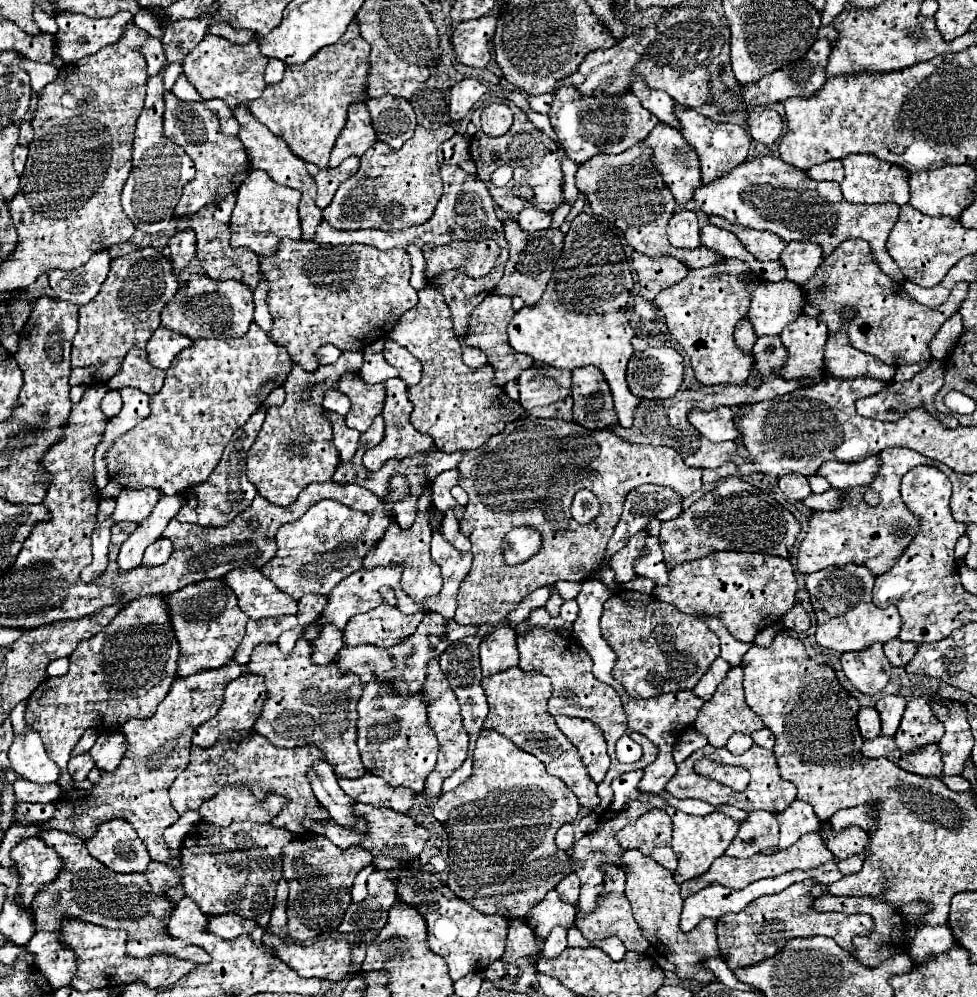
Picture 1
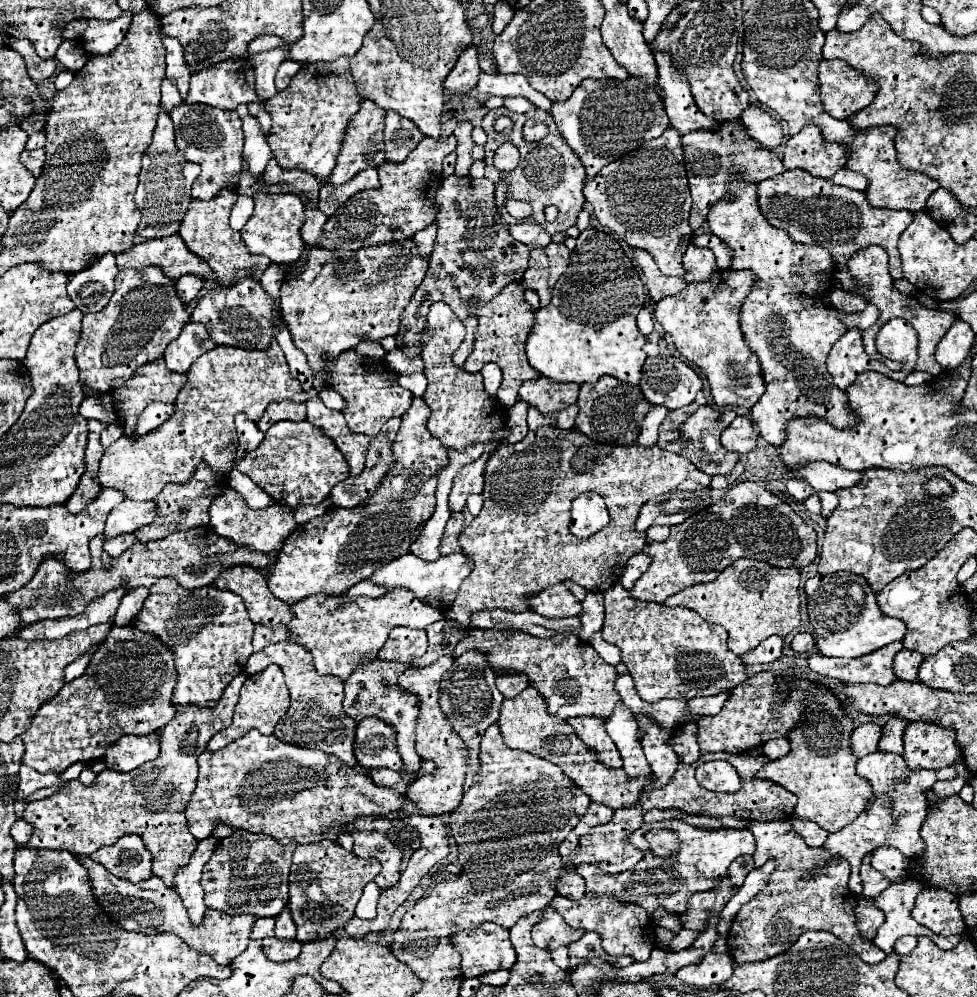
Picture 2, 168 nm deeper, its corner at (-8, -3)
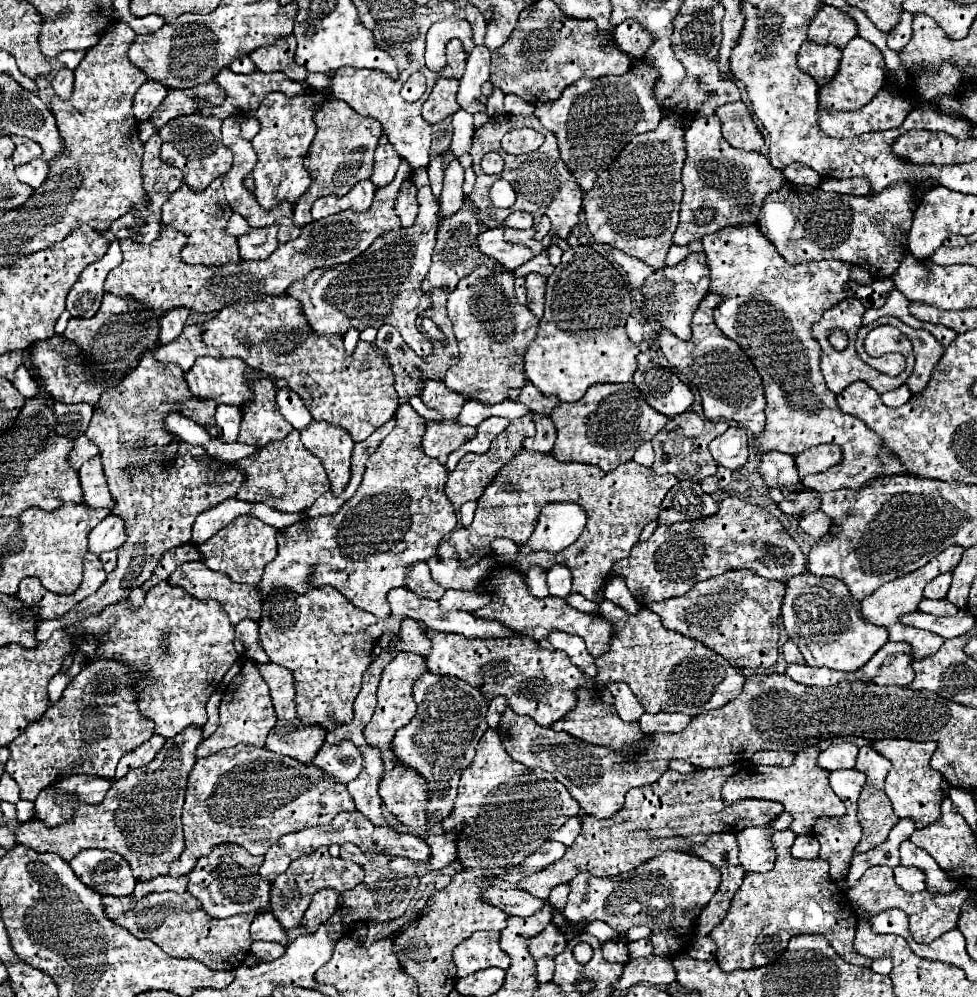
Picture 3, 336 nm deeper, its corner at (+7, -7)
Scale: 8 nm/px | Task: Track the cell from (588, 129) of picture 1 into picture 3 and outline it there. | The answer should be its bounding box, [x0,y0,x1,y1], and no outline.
[535,60,663,190]

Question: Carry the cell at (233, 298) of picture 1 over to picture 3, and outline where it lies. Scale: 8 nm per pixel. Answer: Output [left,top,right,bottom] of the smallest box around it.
[199,296,399,442]

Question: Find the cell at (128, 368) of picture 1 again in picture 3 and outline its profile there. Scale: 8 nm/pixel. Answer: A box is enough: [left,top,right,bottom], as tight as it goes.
[37,352,243,642]

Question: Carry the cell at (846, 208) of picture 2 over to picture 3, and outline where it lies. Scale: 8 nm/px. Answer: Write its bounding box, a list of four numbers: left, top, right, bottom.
[757,182,915,278]

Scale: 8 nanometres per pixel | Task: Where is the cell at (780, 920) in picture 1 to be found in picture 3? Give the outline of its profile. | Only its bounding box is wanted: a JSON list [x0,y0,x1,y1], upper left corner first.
[709,830,871,972]

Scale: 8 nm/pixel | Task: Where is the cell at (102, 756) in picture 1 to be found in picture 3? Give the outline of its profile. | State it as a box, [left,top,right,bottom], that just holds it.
[115,734,165,778]

